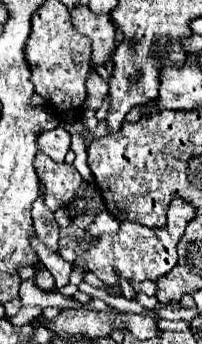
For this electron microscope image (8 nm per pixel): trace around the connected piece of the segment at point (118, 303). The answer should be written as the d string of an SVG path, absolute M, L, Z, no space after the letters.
M82 282L78 286L79 291L91 295L91 297L99 298L105 301L113 308L123 312L143 313L143 311L150 310L142 306L136 300L127 300L123 296L113 296L102 289L93 287L92 285Z

